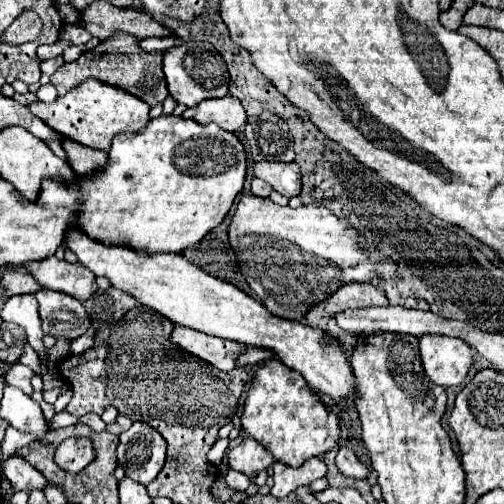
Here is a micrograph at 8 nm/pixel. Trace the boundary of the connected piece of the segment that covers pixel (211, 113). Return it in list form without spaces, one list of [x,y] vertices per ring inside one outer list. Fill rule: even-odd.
[[[223,97],[223,99],[207,99],[199,105],[187,109],[183,113],[185,119],[193,119],[201,125],[215,123],[225,131],[237,131],[247,123],[247,113],[237,97]]]

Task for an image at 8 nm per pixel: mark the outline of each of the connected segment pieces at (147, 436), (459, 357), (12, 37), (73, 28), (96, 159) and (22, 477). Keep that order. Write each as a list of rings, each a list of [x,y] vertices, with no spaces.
[[[141,421],[123,431],[119,439],[117,461],[125,467],[125,475],[137,483],[149,485],[163,469],[167,451],[165,439],[159,431]]]
[[[445,335],[419,337],[419,353],[425,375],[445,389],[461,385],[473,361],[469,345],[457,337]]]
[[[27,9],[25,13],[21,13],[21,17],[17,21],[13,21],[13,25],[9,25],[9,29],[1,35],[3,41],[21,45],[27,41],[35,41],[41,35],[41,19]]]
[[[65,25],[61,29],[61,37],[59,39],[71,41],[73,45],[83,45],[83,43],[87,43],[91,39],[91,35],[85,33],[85,29],[81,25]]]
[[[63,141],[63,149],[67,151],[69,157],[69,165],[75,169],[77,175],[93,175],[97,171],[101,171],[105,167],[107,161],[107,153],[99,151],[99,149],[89,149],[81,143],[75,141]]]
[[[13,453],[9,459],[3,461],[1,471],[3,471],[3,477],[7,477],[13,483],[15,491],[21,491],[21,489],[33,491],[33,489],[45,487],[45,477],[17,453]]]

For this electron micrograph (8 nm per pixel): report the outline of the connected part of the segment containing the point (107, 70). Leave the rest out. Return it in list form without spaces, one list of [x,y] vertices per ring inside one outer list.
[[[121,33],[121,39],[111,37],[107,41],[101,41],[95,49],[85,51],[83,55],[79,55],[77,61],[71,63],[63,63],[53,75],[51,75],[51,85],[55,85],[59,95],[65,95],[71,87],[79,85],[83,79],[93,77],[99,79],[107,85],[115,85],[121,87],[123,91],[139,97],[141,101],[145,101],[147,105],[155,107],[159,103],[163,103],[163,99],[169,95],[167,91],[167,83],[163,77],[163,69],[161,69],[161,59],[163,53],[147,53],[141,49],[141,39],[133,37],[129,33]]]

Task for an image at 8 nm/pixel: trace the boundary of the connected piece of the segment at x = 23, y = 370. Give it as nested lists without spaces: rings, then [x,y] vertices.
[[[15,363],[15,365],[7,371],[7,375],[5,375],[7,385],[19,387],[19,389],[21,389],[23,393],[27,393],[27,395],[31,395],[31,393],[33,393],[31,377],[33,377],[33,369],[29,369],[29,367],[21,365],[21,363]]]

